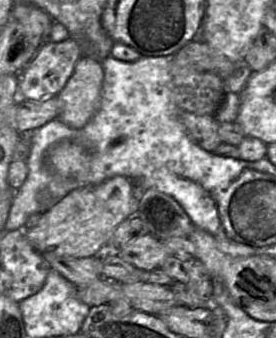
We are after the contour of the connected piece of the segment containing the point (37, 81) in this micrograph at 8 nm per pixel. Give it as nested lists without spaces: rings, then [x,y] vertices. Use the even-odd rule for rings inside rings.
[[[70,37],[57,43],[44,42],[19,77],[19,96],[24,100],[57,96],[80,57],[80,49]]]

